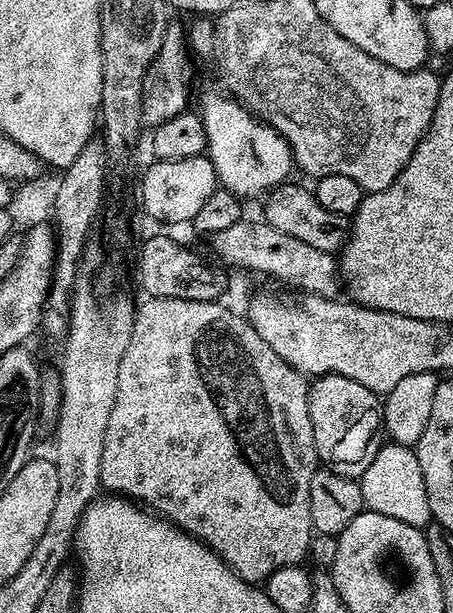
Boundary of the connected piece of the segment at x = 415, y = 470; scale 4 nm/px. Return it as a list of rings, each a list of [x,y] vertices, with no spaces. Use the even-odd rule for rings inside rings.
[[[385,442],[378,457],[370,461],[370,469],[366,469],[358,482],[367,510],[386,513],[386,517],[398,517],[398,521],[406,521],[406,525],[421,529],[433,522],[430,501],[426,497],[426,481],[422,481],[422,465],[418,465],[418,457],[413,448]]]

